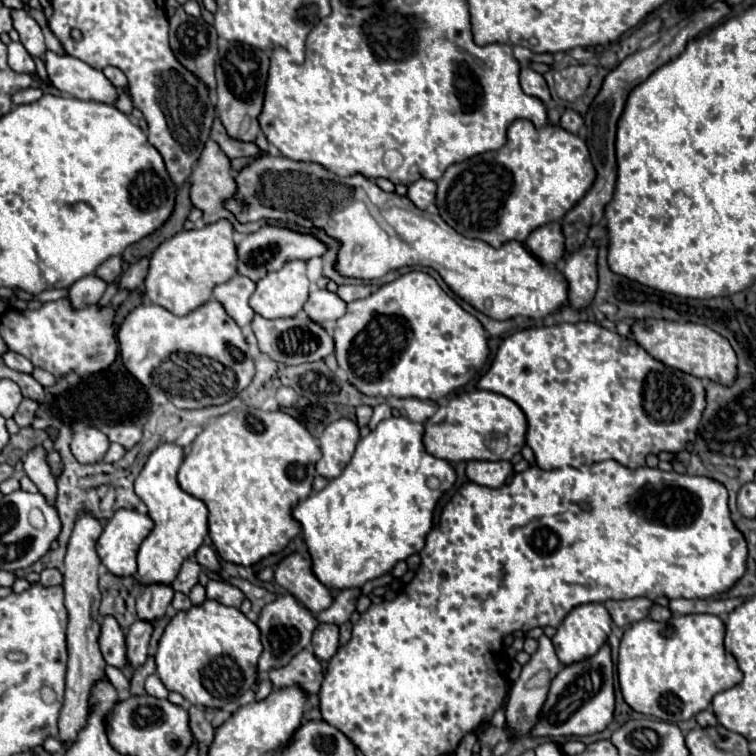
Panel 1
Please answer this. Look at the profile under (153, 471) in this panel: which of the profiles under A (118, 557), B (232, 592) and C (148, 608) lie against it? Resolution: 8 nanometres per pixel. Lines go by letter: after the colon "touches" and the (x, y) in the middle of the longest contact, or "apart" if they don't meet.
A: touches (142, 541)
B: apart
C: touches (156, 583)

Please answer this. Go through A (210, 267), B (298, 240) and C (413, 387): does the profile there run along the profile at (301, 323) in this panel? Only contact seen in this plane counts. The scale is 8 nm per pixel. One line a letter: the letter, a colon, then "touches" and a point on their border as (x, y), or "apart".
A: apart
B: apart
C: touches (332, 339)

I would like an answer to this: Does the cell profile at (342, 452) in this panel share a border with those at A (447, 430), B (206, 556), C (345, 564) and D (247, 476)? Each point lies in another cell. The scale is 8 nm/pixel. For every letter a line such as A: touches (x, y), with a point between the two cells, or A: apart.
A: apart
B: apart
C: touches (348, 462)
D: touches (319, 457)

